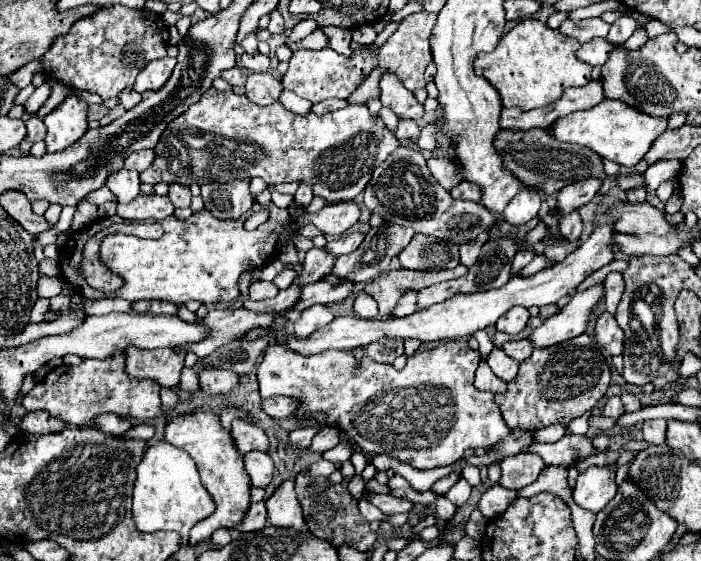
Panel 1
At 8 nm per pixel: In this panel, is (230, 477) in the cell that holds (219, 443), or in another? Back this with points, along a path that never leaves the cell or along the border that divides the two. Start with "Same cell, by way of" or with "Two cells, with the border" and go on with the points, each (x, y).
Same cell, by way of (215, 463)

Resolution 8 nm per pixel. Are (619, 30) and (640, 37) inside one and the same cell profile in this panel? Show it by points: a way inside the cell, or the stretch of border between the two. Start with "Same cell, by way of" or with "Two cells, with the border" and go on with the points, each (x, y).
Two cells, with the border (622, 45), (632, 36), (637, 26)

